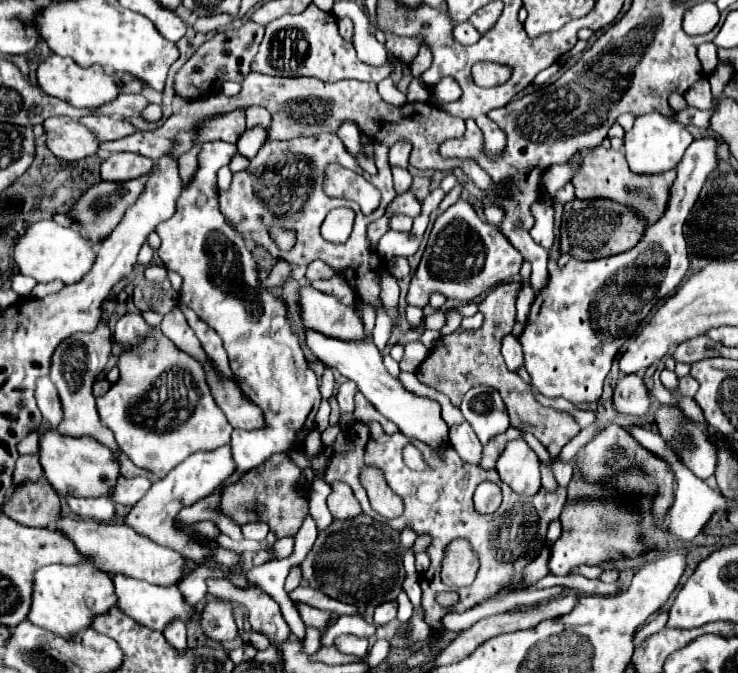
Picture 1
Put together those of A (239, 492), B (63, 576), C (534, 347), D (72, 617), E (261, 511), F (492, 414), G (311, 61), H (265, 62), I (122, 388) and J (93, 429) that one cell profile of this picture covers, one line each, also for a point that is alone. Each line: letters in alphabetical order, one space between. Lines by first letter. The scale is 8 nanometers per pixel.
A E
B D
C
F
G H
I
J

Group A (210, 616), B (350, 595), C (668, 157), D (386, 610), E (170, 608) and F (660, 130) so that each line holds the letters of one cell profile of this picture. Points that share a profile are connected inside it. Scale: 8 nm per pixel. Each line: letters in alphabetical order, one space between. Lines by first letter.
A
B
C F
D
E

